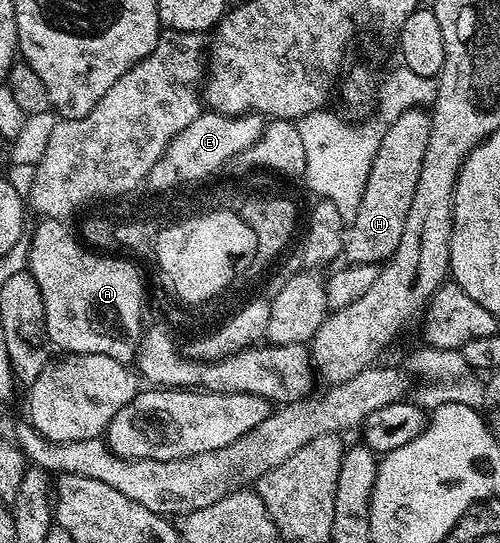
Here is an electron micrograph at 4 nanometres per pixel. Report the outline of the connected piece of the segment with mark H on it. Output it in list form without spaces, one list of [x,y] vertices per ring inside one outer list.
[[[424,108],[408,109],[403,115],[399,115],[399,119],[388,122],[386,129],[389,130],[381,133],[381,142],[371,163],[363,199],[359,199],[359,207],[353,213],[353,220],[348,222],[345,230],[343,257],[348,264],[380,266],[388,261],[391,255],[395,255],[395,247],[399,247],[399,238],[403,235],[405,216],[407,210],[411,208],[411,198],[415,195],[415,183],[419,181],[423,155],[427,151],[429,118],[430,114]]]

